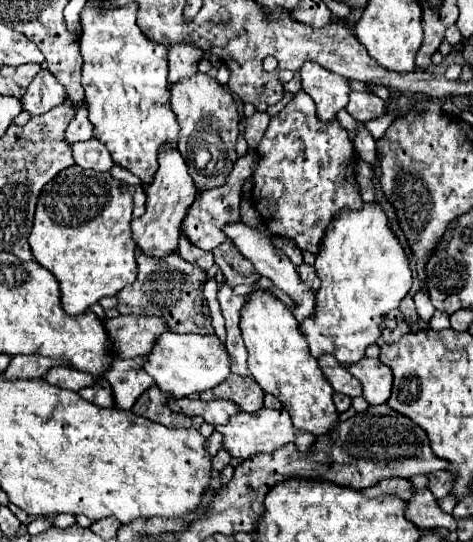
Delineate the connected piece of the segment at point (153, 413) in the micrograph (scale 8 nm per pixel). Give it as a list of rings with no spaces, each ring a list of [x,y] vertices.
[[[151,386],[149,390],[145,390],[137,402],[133,404],[133,412],[141,414],[153,422],[159,422],[163,426],[169,428],[201,428],[201,424],[205,422],[203,418],[191,418],[191,416],[183,416],[173,412],[167,402],[171,400],[171,394],[163,394],[163,390],[159,390],[159,386]]]

